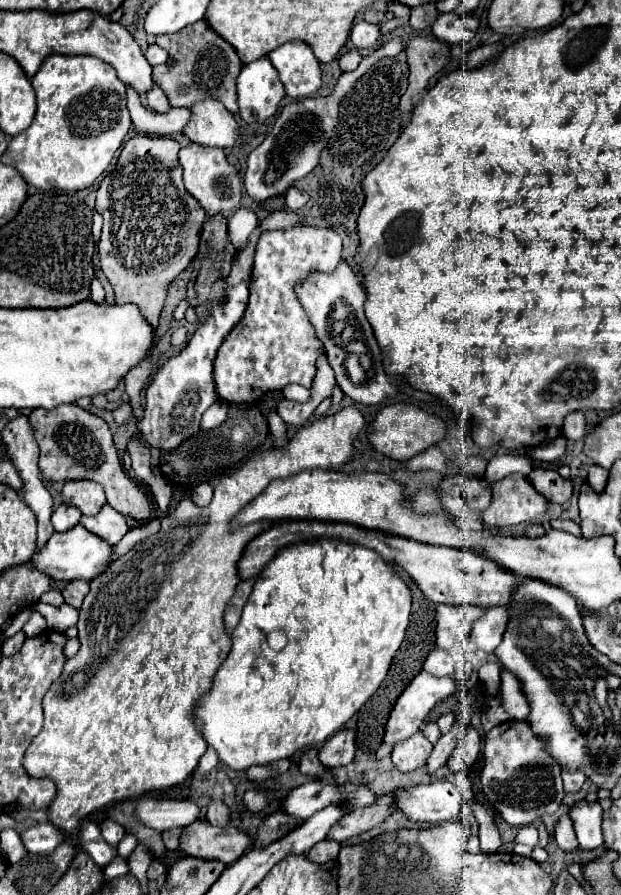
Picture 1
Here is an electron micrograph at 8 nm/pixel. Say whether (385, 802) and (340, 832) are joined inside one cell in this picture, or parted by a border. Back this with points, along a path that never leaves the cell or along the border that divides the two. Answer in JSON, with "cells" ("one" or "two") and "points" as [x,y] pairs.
{"cells":"one","points":[[341,833]]}

